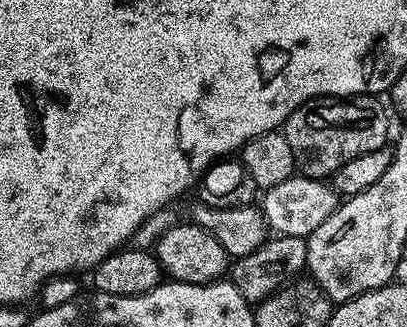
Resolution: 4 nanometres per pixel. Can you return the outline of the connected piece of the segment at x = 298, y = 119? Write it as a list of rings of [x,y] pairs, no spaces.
[[[313,97],[311,101],[306,101],[300,107],[296,107],[296,111],[292,111],[292,115],[286,120],[284,132],[288,139],[288,147],[292,147],[292,155],[294,156],[294,164],[297,172],[303,177],[313,177],[315,179],[329,178],[337,169],[344,167],[344,163],[348,163],[351,159],[356,159],[356,155],[368,155],[368,151],[376,151],[380,147],[388,144],[386,136],[390,133],[390,121],[386,118],[386,113],[378,105],[369,105],[366,99],[347,99],[345,97]]]

